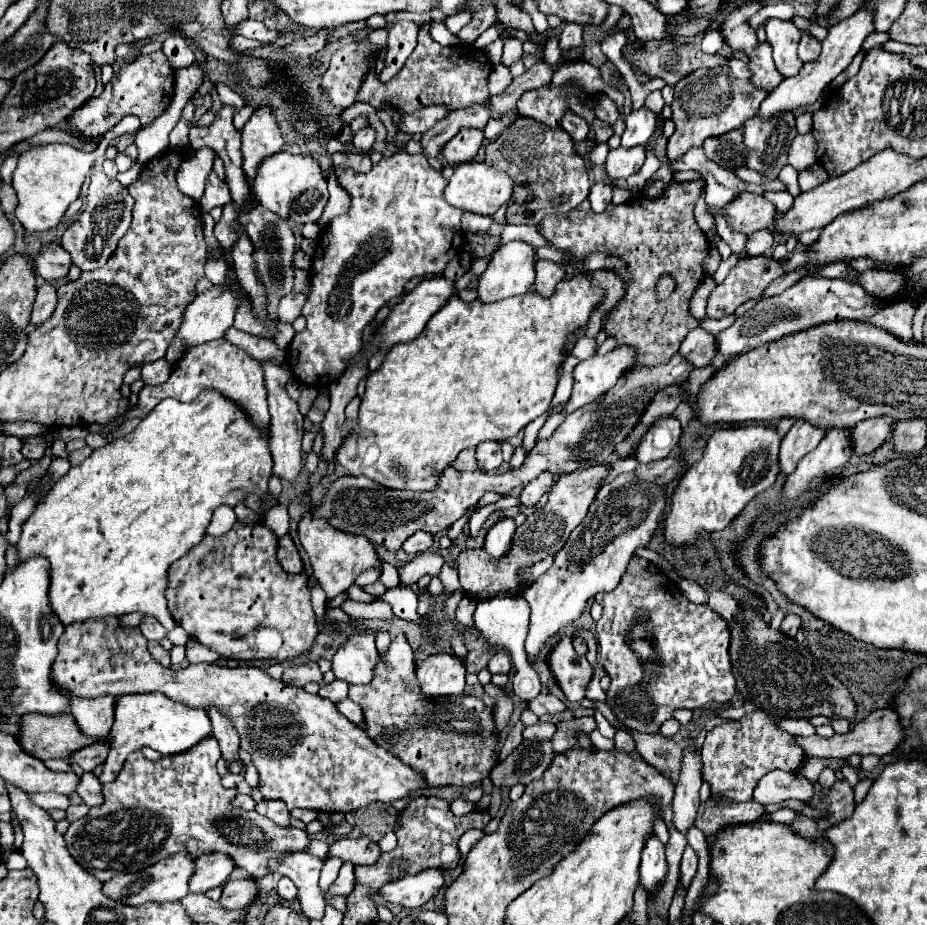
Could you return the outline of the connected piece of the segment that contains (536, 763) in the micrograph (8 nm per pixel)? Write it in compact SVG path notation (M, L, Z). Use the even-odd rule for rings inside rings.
M523 740L503 762L499 762L489 778L493 786L511 788L515 784L531 784L539 780L551 766L555 752L551 740Z

